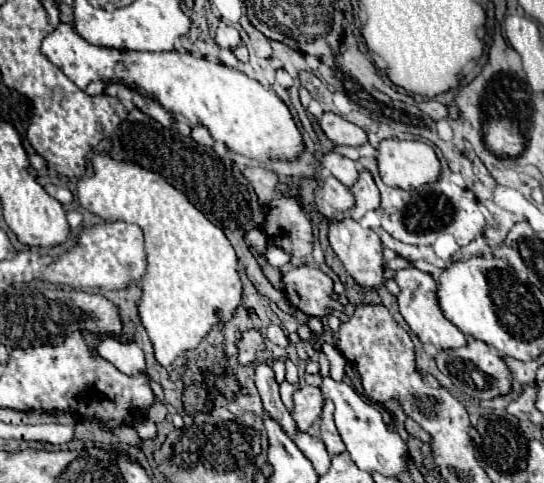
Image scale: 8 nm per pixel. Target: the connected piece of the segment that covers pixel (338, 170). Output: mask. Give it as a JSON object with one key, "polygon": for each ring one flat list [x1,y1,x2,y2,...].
{"polygon":[[328,152,324,154,322,158,322,166,332,174,336,176,344,186,352,186,358,178,358,170,356,170,356,164,340,154,334,154,334,152]]}

